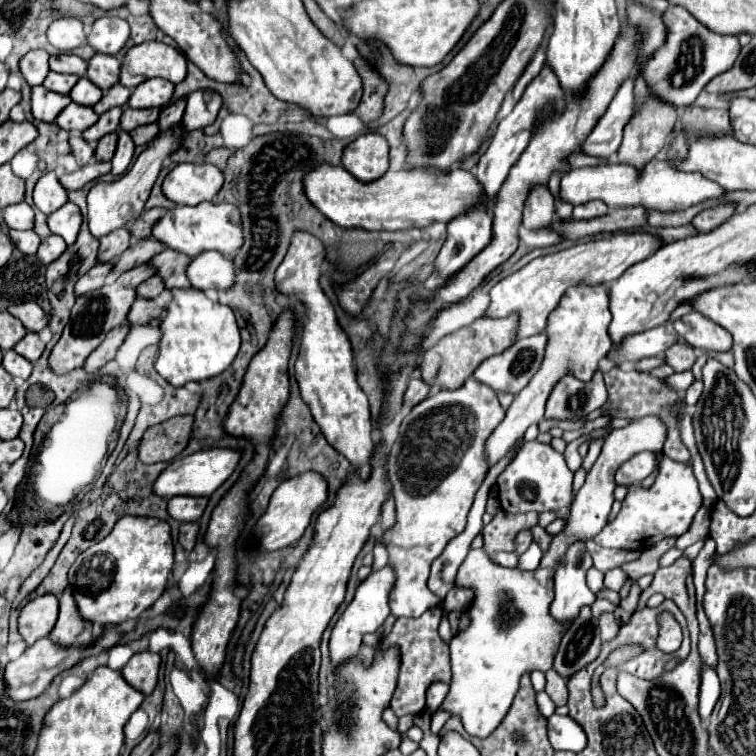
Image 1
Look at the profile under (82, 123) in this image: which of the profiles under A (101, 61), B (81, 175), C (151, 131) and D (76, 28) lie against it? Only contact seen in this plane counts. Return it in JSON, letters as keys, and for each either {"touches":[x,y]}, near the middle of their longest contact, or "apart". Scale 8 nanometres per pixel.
{"A":"apart","B":"apart","C":"apart","D":"apart"}

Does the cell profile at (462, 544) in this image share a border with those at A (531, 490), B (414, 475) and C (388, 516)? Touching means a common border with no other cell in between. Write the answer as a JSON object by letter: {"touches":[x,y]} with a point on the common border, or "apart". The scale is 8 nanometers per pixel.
{"A":{"touches":[504,469]},"B":{"touches":[453,538]},"C":"apart"}

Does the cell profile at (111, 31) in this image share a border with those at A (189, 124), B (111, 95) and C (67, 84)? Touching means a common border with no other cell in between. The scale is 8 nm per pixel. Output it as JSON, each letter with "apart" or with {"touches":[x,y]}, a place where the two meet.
{"A":"apart","B":"apart","C":"apart"}

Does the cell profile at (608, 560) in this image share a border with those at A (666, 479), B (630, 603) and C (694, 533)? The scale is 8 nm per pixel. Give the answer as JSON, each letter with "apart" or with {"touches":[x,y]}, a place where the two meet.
{"A":{"touches":[597,544]},"B":"apart","C":"apart"}

